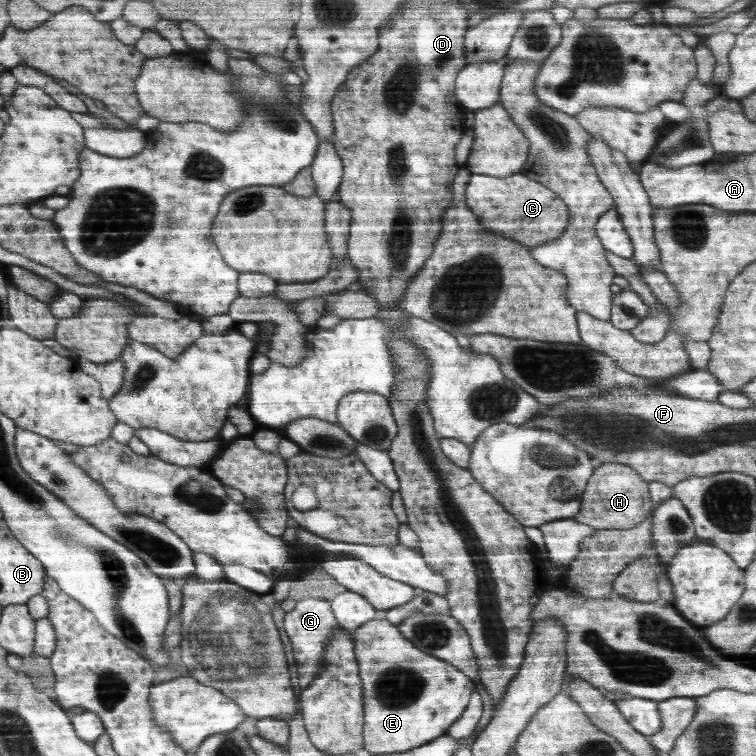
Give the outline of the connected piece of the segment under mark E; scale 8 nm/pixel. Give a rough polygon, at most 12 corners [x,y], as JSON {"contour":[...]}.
{"contour":[[384,618],[350,630],[364,684],[365,749],[446,735],[466,673]]}

